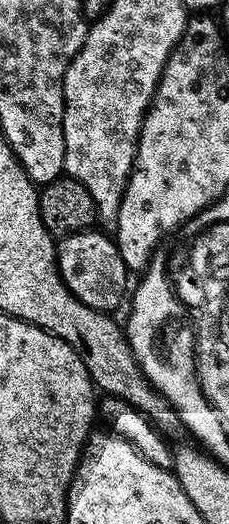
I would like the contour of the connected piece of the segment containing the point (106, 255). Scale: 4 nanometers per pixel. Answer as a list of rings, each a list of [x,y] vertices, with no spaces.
[[[96,231],[73,232],[71,236],[63,237],[58,244],[56,265],[60,268],[64,285],[82,302],[86,302],[86,306],[112,314],[123,300],[125,303],[130,273],[122,262],[122,254],[116,248],[115,239]]]

